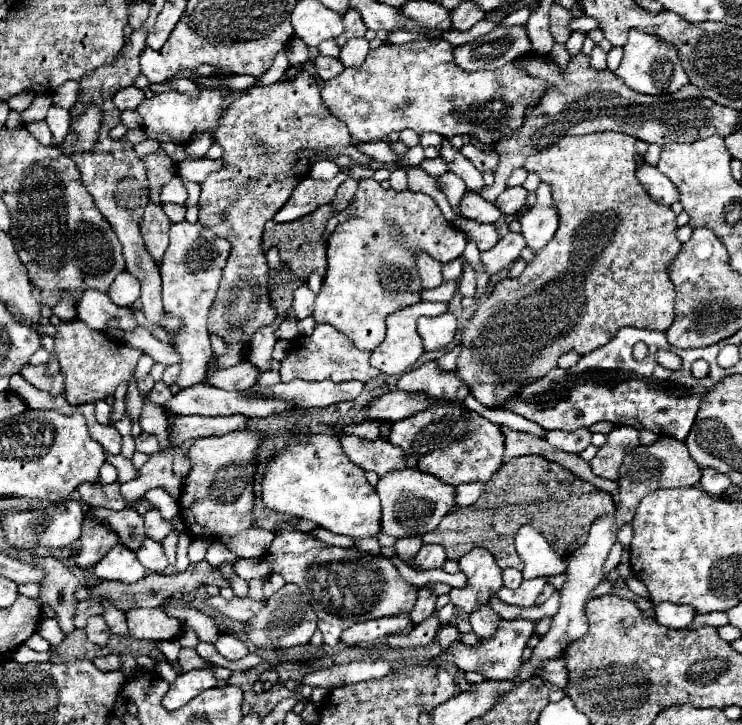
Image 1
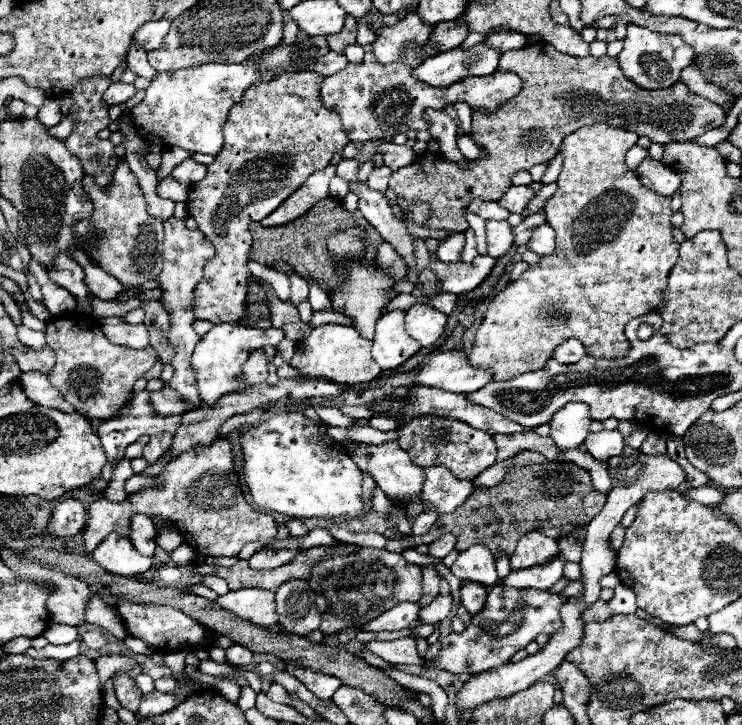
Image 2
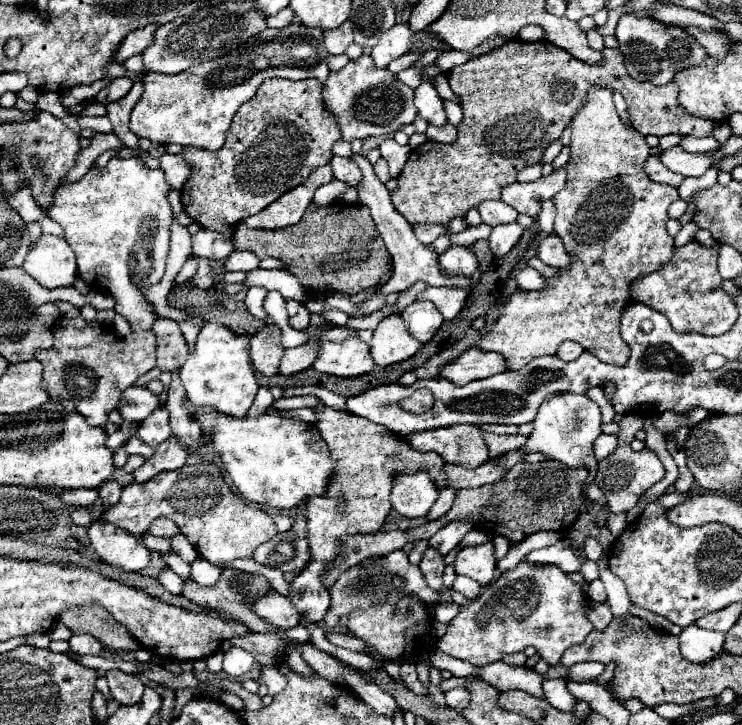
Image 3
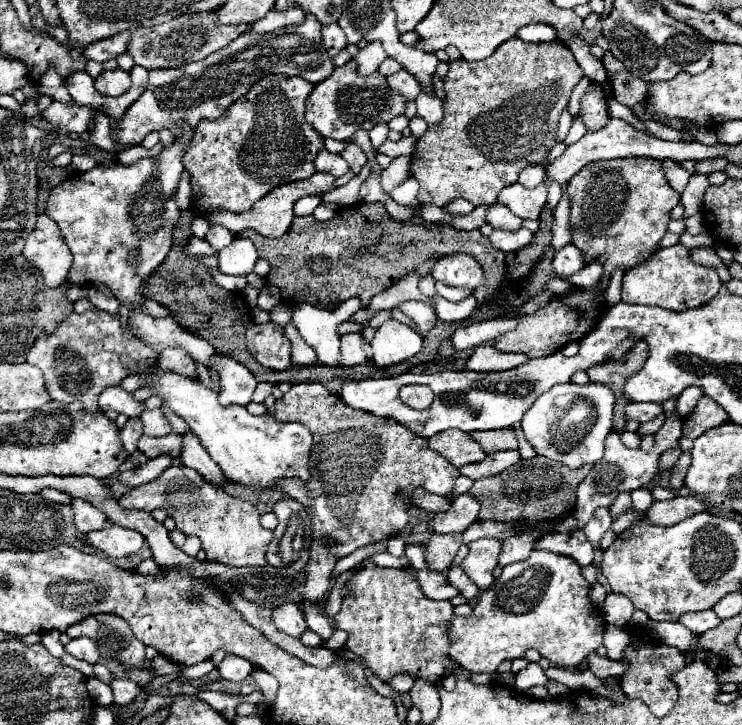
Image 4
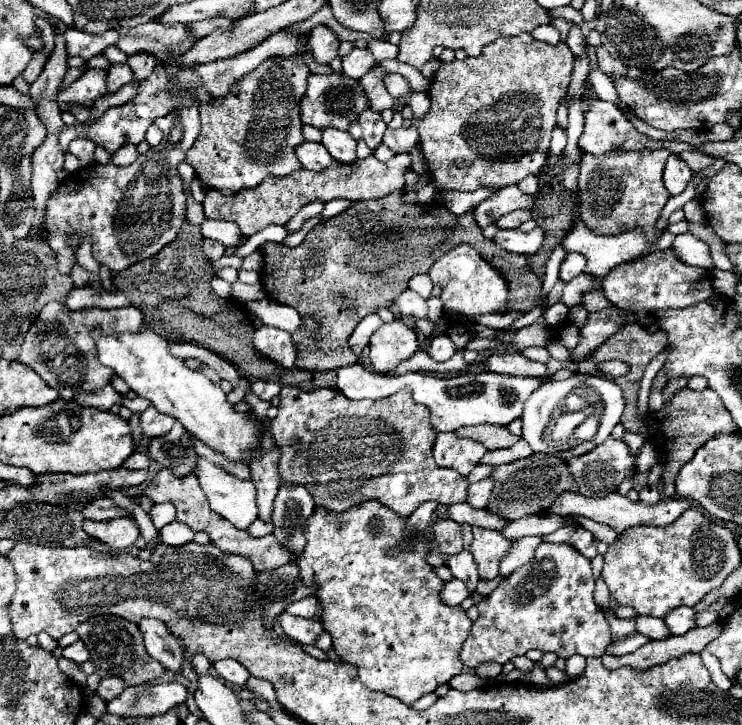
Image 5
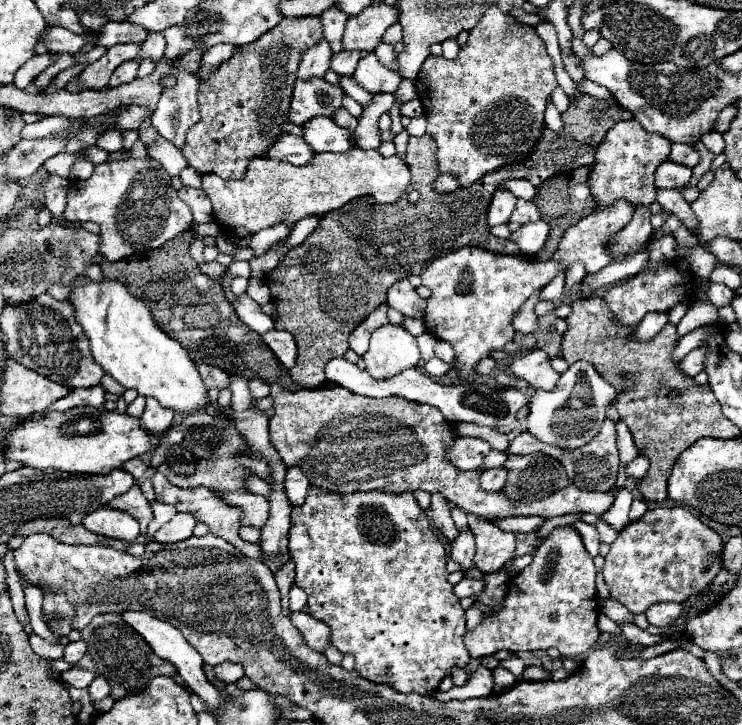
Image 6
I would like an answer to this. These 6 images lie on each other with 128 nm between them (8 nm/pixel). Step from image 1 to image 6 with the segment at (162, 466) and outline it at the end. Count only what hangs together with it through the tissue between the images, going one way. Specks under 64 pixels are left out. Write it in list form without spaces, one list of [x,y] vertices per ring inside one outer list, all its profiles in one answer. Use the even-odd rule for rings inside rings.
[[[146,398],[146,410],[140,416],[140,428],[148,430],[148,434],[162,436],[172,424],[172,416],[174,412],[170,408],[162,408],[160,404],[156,404],[156,400]]]

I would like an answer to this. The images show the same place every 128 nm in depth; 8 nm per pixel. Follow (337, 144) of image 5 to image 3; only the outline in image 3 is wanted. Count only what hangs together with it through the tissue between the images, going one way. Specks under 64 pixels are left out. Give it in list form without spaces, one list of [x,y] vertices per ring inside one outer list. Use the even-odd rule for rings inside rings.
[[[354,154],[352,158],[354,158],[356,164],[360,166],[360,170],[364,172],[364,184],[360,184],[360,188],[358,188],[360,204],[364,204],[364,206],[370,208],[370,214],[372,214],[372,218],[374,218],[374,222],[376,222],[376,228],[378,228],[378,234],[380,234],[380,238],[384,240],[386,250],[388,250],[390,256],[392,256],[392,276],[390,276],[390,280],[382,286],[382,290],[380,290],[378,294],[374,294],[374,296],[388,296],[388,294],[392,294],[392,292],[404,292],[404,290],[408,290],[408,288],[410,288],[414,282],[418,282],[418,280],[422,280],[422,282],[426,282],[426,284],[430,284],[430,286],[438,286],[438,288],[444,286],[444,288],[460,288],[460,290],[470,292],[470,288],[472,288],[472,278],[454,276],[454,274],[444,274],[442,268],[440,268],[440,264],[438,264],[438,254],[434,252],[434,248],[422,244],[422,242],[416,238],[412,226],[404,220],[404,216],[400,216],[400,214],[396,212],[396,208],[392,208],[390,192],[388,192],[386,186],[376,178],[376,174],[374,174],[374,170],[372,170],[372,164],[370,164],[362,154]]]

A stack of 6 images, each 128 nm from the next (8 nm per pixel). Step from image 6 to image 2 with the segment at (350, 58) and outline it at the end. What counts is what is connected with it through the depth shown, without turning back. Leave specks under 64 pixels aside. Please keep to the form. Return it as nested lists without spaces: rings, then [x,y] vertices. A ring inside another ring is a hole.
[[[416,10],[408,12],[404,18],[400,18],[394,26],[388,26],[380,32],[380,36],[372,44],[372,52],[376,52],[376,58],[384,64],[390,64],[392,60],[400,58],[400,48],[416,40],[418,44],[428,40],[434,26],[426,24]]]

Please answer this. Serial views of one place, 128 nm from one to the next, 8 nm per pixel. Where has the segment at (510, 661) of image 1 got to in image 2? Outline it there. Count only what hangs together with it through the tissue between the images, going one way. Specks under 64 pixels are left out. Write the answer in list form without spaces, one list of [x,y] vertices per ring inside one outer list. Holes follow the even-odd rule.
[[[496,584],[488,592],[484,610],[468,622],[466,630],[462,634],[450,634],[442,640],[442,650],[436,656],[434,666],[454,674],[480,674],[490,668],[508,664],[512,656],[526,648],[526,644],[532,642],[538,634],[552,636],[560,630],[560,606],[564,602],[566,598],[562,594],[550,594],[548,590],[516,592],[514,588],[500,588],[500,584]],[[412,636],[394,640],[394,642],[370,642],[370,644],[366,644],[366,648],[370,648],[374,654],[378,654],[380,658],[384,658],[390,664],[420,664],[420,666],[428,664],[426,658],[420,658],[414,654]]]

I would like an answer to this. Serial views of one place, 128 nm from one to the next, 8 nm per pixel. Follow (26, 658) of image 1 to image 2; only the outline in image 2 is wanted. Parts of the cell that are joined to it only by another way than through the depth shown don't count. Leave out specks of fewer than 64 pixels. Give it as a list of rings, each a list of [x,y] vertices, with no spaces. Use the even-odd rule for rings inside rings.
[[[70,642],[70,644],[64,644],[64,646],[48,644],[40,650],[28,648],[24,654],[30,656],[30,658],[40,658],[40,660],[70,660],[70,658],[80,654],[80,642]]]

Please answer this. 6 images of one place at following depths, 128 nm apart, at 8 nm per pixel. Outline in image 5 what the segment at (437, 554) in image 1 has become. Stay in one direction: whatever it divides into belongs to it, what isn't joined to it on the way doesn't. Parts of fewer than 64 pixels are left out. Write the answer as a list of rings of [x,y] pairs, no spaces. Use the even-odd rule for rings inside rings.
[[[490,478],[480,480],[480,482],[476,482],[476,484],[470,484],[470,486],[468,486],[468,498],[466,498],[466,502],[468,502],[472,508],[476,508],[476,510],[486,508],[488,498],[490,498],[490,492],[492,492],[492,480],[490,480]]]

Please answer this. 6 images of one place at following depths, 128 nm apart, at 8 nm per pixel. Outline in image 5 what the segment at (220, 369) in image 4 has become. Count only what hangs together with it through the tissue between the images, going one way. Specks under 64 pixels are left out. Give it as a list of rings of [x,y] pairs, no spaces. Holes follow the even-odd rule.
[[[242,378],[242,380],[240,380],[240,384],[238,384],[232,392],[227,394],[227,400],[231,404],[236,404],[240,402],[240,400],[244,400],[244,396],[246,396],[246,392],[248,392],[248,386],[250,386],[250,382],[248,382],[246,378]]]

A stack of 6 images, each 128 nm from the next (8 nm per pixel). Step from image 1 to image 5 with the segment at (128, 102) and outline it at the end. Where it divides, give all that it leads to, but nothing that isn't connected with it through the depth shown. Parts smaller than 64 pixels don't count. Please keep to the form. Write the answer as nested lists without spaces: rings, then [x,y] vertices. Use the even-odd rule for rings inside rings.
[[[112,64],[108,68],[108,80],[106,80],[106,86],[108,86],[108,92],[116,92],[120,90],[124,84],[128,84],[132,80],[132,70],[128,64]]]

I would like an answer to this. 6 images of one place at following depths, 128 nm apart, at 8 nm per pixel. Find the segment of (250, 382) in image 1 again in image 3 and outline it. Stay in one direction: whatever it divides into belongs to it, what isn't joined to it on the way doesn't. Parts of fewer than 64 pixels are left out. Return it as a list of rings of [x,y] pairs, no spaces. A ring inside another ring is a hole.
[[[258,332],[254,334],[250,356],[252,356],[252,366],[256,372],[260,372],[262,376],[278,374],[278,364],[282,354],[284,354],[284,348],[278,342],[268,340],[264,334],[258,334]]]

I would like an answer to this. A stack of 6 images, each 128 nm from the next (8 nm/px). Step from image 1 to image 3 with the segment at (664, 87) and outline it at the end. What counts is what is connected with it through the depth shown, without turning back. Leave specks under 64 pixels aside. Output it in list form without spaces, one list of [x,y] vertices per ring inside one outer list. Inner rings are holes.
[[[622,14],[618,28],[616,28],[616,38],[620,44],[618,48],[624,54],[628,74],[634,80],[650,82],[656,86],[668,84],[678,70],[704,62],[708,58],[704,48],[698,46],[698,42],[692,40],[682,28],[662,26],[658,20],[640,20],[636,16]]]

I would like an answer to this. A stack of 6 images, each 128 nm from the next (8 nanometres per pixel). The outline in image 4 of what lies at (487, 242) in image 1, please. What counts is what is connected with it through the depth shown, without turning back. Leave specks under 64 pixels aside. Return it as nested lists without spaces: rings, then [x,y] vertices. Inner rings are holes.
[[[518,228],[514,232],[508,232],[508,230],[494,230],[490,234],[490,242],[494,248],[502,250],[502,252],[514,252],[514,250],[520,250],[524,246],[528,246],[528,242],[532,242],[534,234],[526,228]]]

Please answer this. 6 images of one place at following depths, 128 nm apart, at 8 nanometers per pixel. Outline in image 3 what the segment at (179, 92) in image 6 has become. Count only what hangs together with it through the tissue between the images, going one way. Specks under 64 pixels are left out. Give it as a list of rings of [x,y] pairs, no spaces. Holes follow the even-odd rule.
[[[112,158],[104,168],[92,166],[78,182],[60,186],[54,196],[54,208],[48,210],[48,216],[66,232],[66,242],[78,260],[80,278],[86,282],[88,278],[96,278],[96,282],[116,298],[116,312],[130,322],[130,328],[134,332],[152,330],[152,324],[156,320],[156,314],[148,310],[150,302],[142,298],[140,290],[146,290],[148,286],[160,282],[164,276],[172,226],[172,208],[166,200],[168,190],[170,188],[164,180],[162,170],[146,168],[136,158]]]

